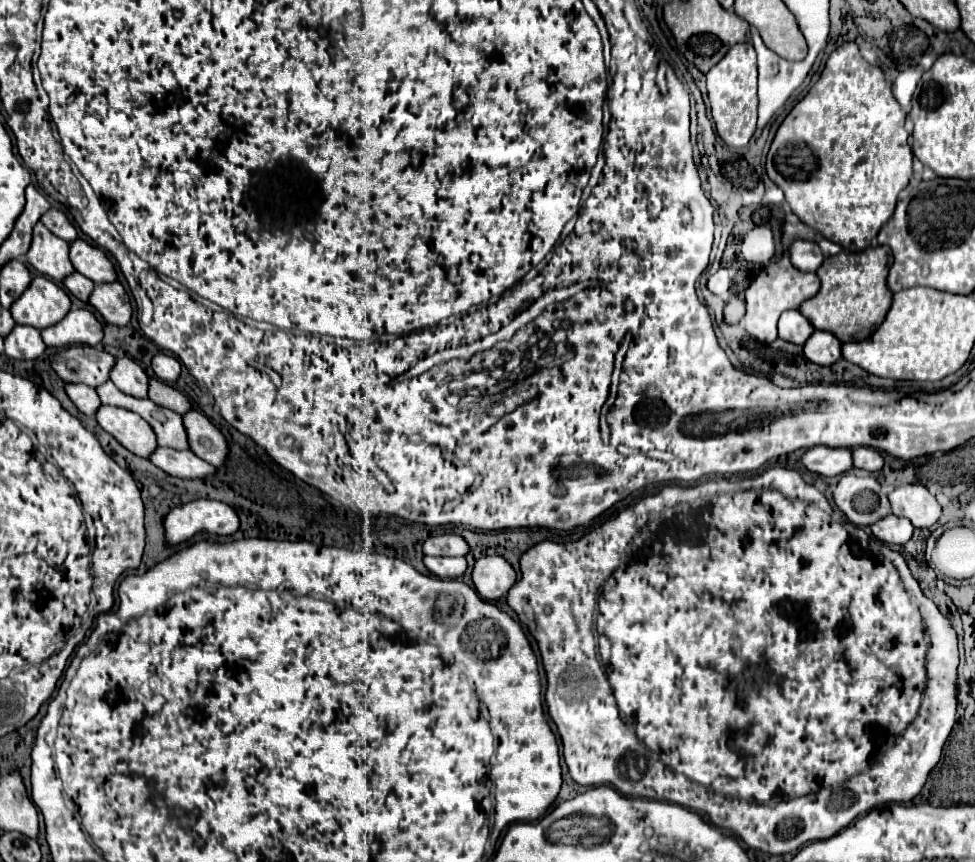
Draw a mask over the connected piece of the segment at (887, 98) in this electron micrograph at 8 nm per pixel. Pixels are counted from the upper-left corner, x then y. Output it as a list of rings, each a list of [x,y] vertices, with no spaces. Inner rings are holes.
[[[846,42],[830,54],[822,78],[780,124],[766,158],[766,172],[770,180],[782,188],[792,212],[804,224],[814,226],[824,238],[850,252],[864,250],[876,238],[882,224],[886,224],[892,216],[898,194],[906,188],[912,176],[912,148],[908,144],[910,134],[904,128],[904,122],[906,116],[892,96],[884,72],[878,66],[868,64],[860,56],[854,42]]]

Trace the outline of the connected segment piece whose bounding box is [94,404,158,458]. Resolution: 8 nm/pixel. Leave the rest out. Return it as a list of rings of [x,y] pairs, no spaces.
[[[102,404],[96,410],[94,418],[124,448],[128,448],[130,452],[134,452],[142,458],[148,458],[150,450],[156,450],[156,446],[158,446],[154,440],[154,432],[150,430],[150,424],[142,416],[138,416],[130,410]]]

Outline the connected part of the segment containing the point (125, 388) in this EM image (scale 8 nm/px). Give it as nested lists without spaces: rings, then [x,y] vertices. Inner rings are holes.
[[[116,358],[116,364],[110,370],[110,380],[122,392],[126,392],[130,396],[136,396],[136,398],[146,398],[148,376],[134,360]]]

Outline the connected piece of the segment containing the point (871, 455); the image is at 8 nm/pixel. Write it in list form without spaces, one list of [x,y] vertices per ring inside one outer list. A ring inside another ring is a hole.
[[[862,446],[862,448],[852,450],[852,466],[868,470],[868,472],[878,472],[884,466],[884,460],[882,460],[880,452]]]

